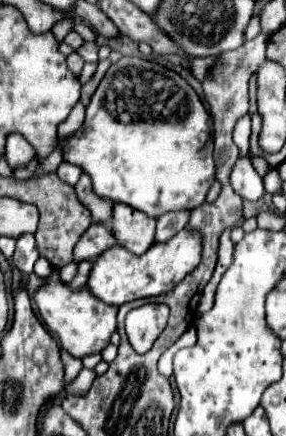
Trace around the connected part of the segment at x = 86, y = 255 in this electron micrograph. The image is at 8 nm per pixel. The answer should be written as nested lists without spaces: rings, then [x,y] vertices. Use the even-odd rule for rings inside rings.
[[[93,223],[77,241],[73,249],[73,263],[91,261],[113,245],[115,245],[115,237],[111,235],[111,229],[103,223]]]

